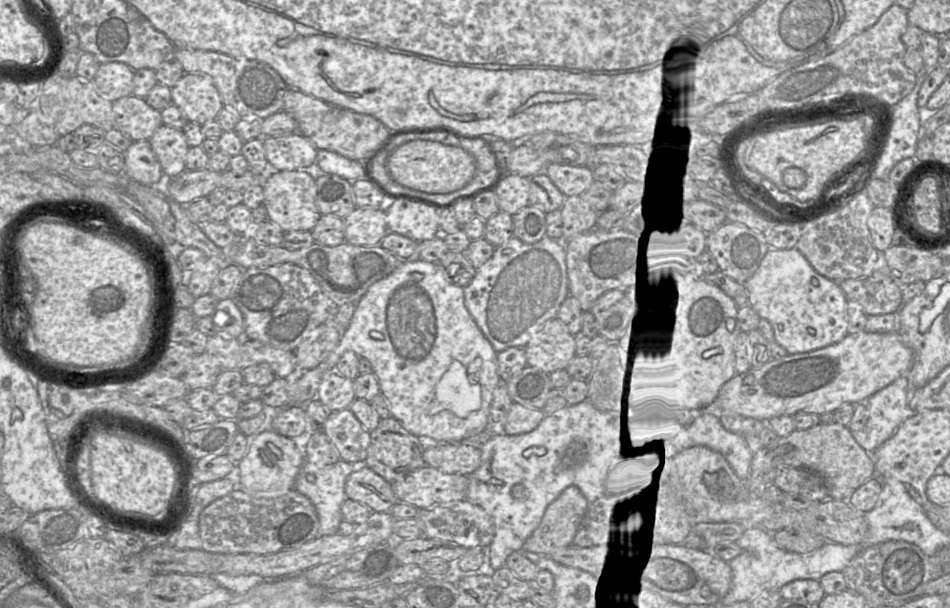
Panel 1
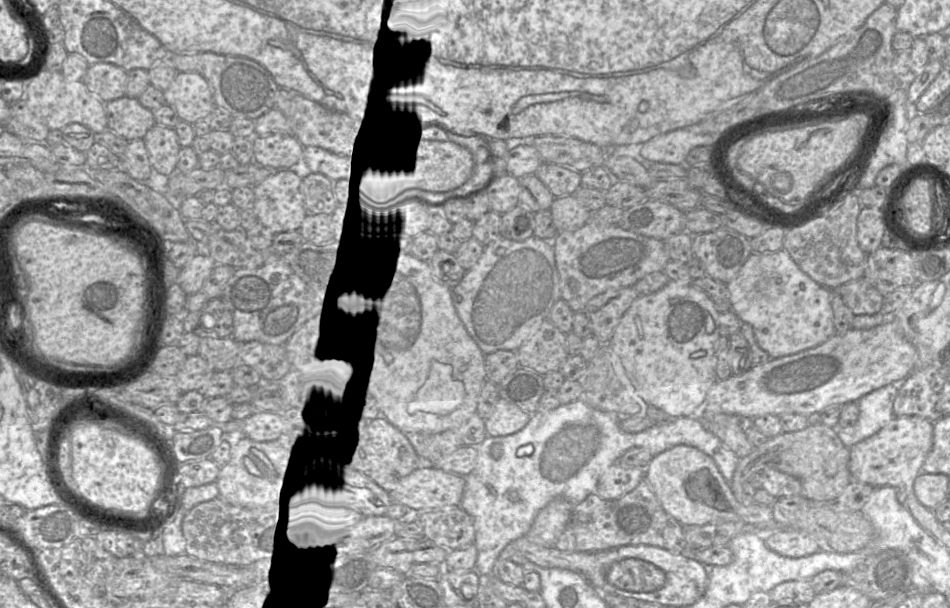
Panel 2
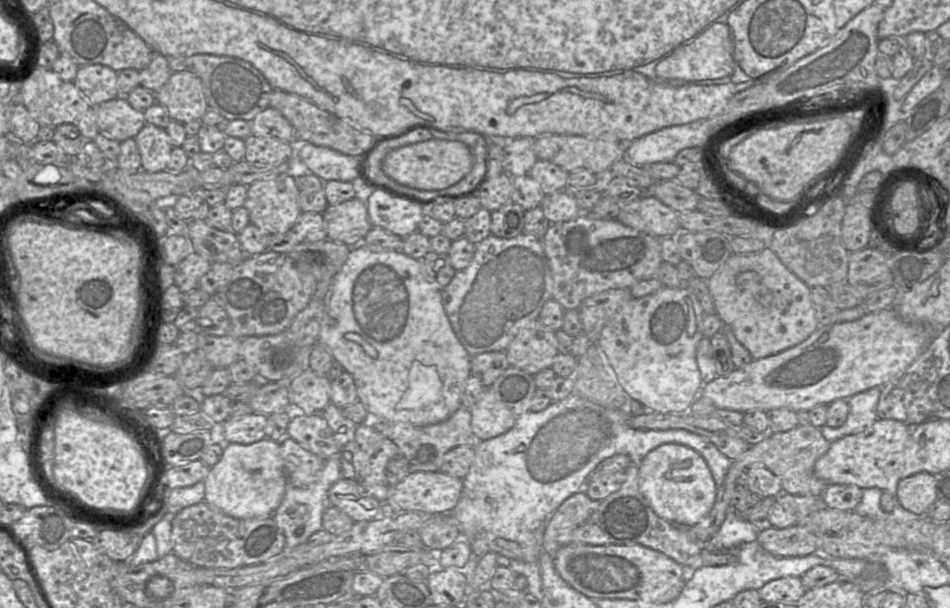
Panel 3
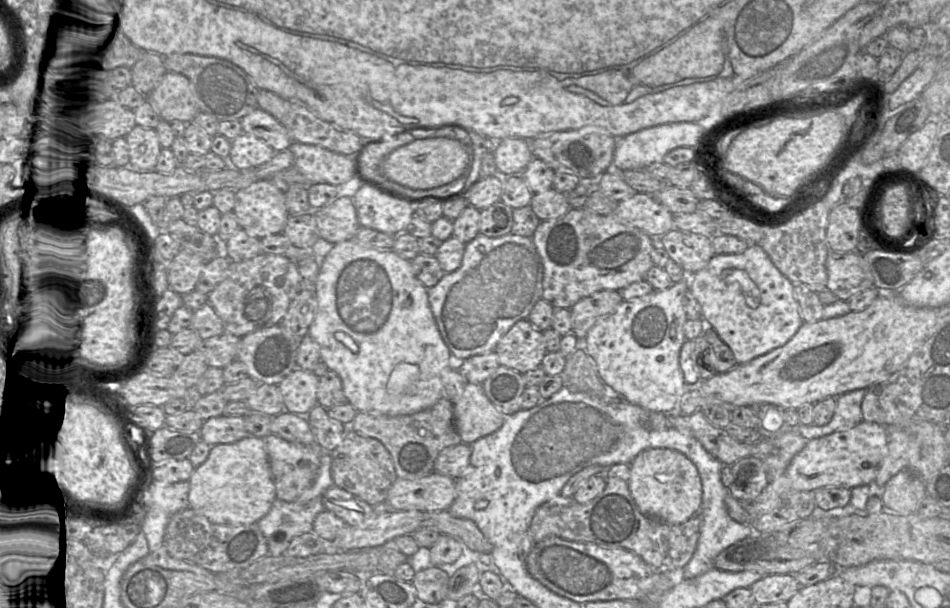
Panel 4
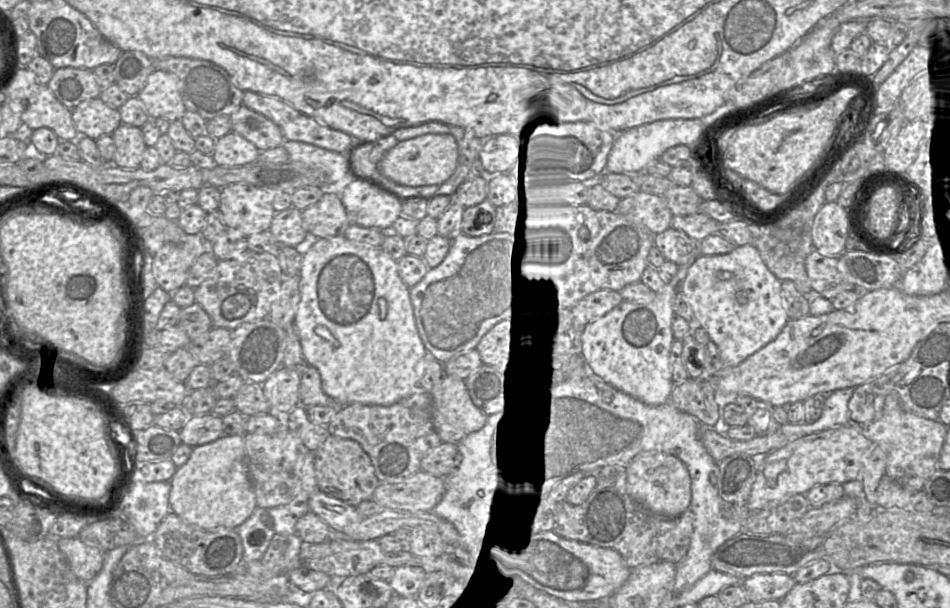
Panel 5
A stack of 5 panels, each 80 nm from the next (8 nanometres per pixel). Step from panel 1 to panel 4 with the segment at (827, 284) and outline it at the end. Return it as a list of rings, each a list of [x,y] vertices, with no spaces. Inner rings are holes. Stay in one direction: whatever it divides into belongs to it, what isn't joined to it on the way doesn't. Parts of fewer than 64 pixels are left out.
[[[750,245],[741,254],[715,255],[708,264],[689,275],[690,291],[701,307],[702,319],[731,349],[738,365],[785,345],[803,325],[793,296],[794,285],[772,263],[759,245]]]

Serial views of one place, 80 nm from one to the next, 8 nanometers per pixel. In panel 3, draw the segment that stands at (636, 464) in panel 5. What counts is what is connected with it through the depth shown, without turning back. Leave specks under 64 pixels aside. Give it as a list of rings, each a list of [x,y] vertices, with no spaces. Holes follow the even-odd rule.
[[[663,444],[651,450],[637,466],[639,490],[659,517],[673,524],[693,526],[713,508],[718,486],[696,450],[682,444]]]

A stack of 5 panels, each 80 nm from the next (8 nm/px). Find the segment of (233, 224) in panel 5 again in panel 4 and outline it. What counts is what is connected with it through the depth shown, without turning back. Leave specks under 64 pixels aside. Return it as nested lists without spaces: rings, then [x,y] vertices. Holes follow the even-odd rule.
[[[258,180],[237,190],[232,212],[240,229],[259,239],[283,233],[290,216],[285,192],[271,180]]]

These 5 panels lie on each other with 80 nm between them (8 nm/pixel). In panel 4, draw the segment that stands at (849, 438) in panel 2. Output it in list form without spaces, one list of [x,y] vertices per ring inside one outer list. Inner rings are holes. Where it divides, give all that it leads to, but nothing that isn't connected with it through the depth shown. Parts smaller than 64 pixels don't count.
[[[857,389],[836,397],[836,409],[831,421],[826,425],[801,425],[793,427],[808,440],[835,432],[851,429],[863,421],[861,404],[867,389]]]

